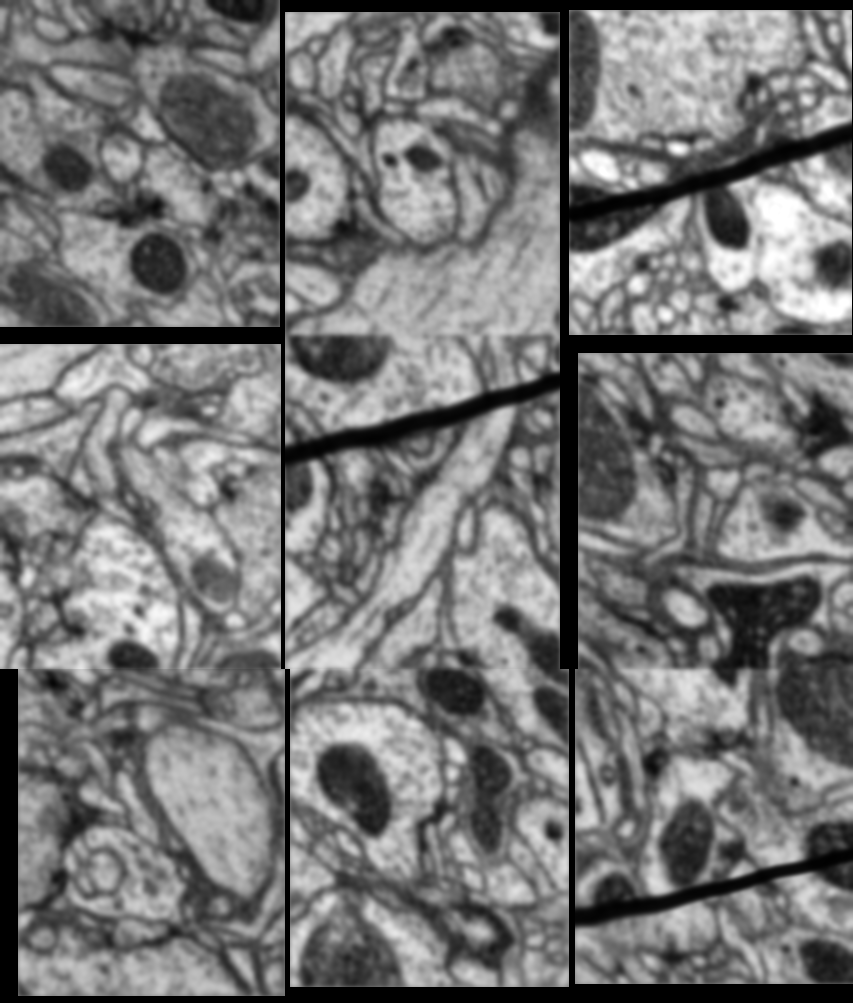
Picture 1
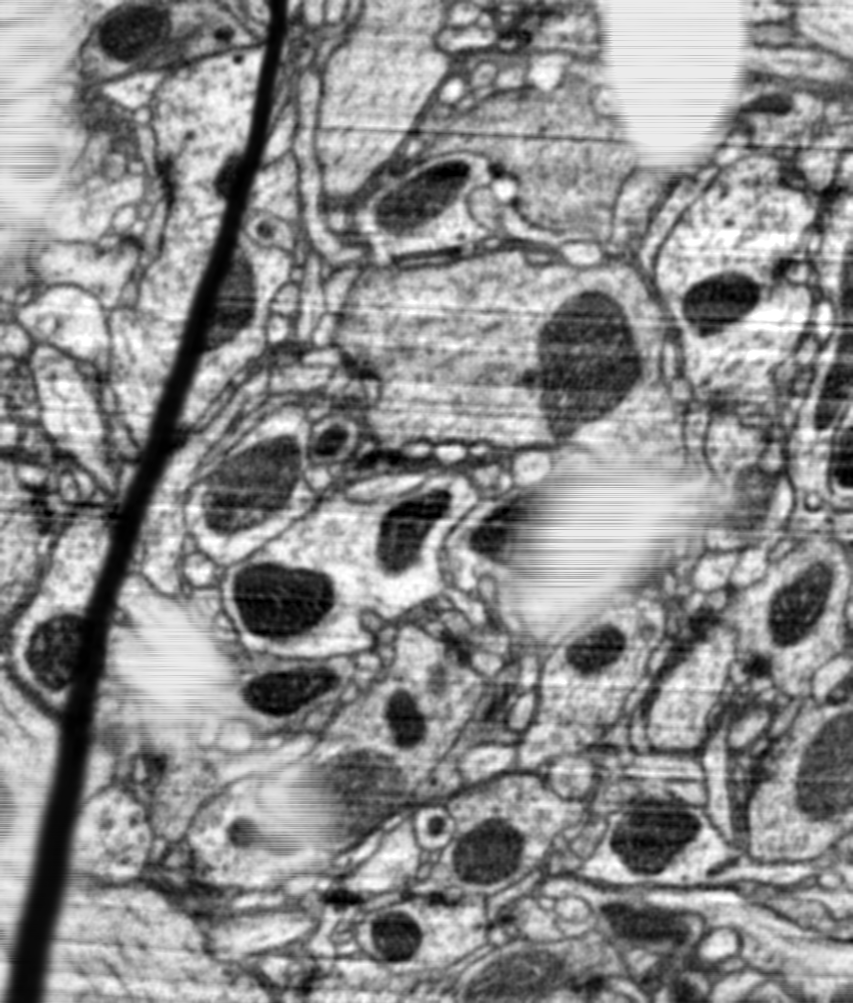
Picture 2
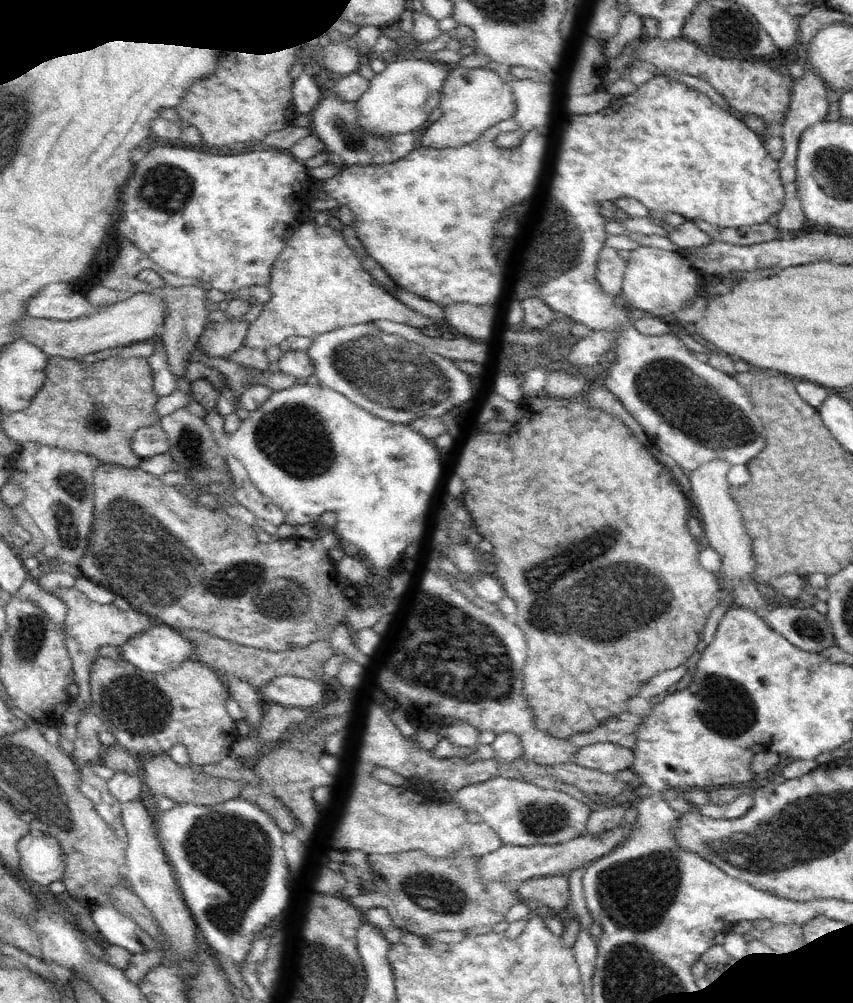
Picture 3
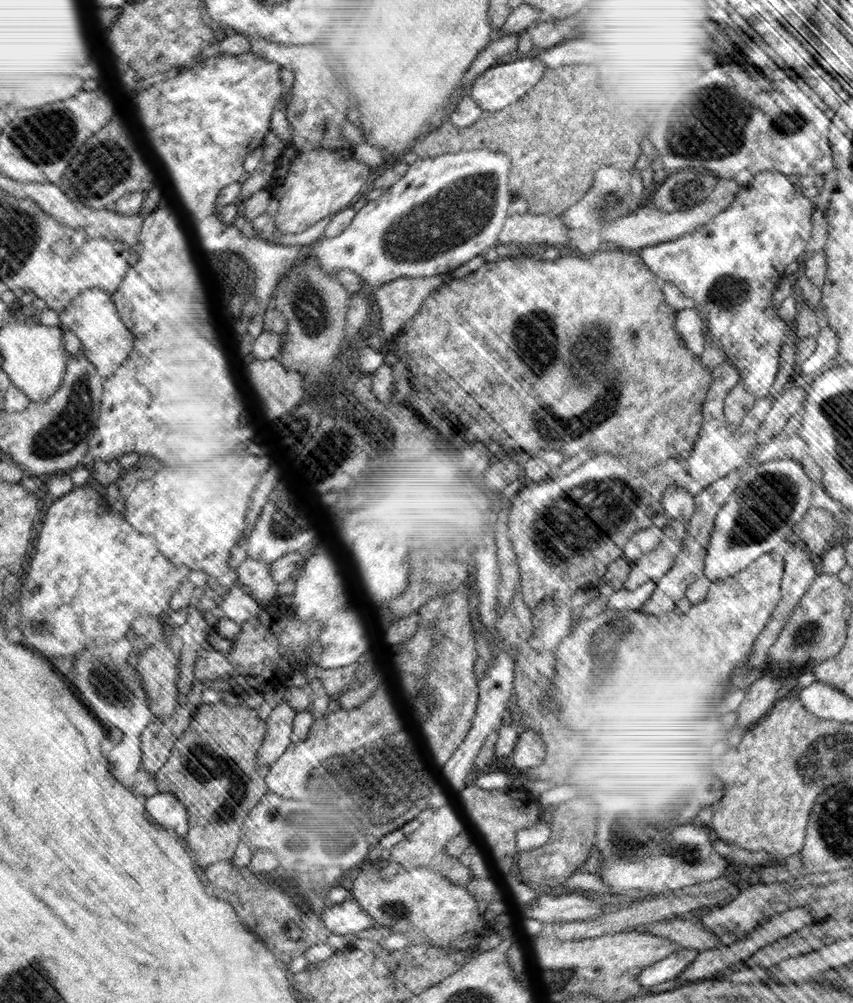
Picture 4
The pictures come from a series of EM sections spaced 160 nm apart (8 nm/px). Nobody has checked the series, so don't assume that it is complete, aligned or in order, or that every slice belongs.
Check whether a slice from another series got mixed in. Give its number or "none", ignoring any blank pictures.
none

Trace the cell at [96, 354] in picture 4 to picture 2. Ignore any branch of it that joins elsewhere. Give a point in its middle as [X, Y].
[68, 318]

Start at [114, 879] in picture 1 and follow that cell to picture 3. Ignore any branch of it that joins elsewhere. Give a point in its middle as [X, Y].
[726, 534]

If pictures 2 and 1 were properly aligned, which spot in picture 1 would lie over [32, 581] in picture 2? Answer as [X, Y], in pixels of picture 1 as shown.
[550, 561]

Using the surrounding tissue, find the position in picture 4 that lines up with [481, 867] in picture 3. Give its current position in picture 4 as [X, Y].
[790, 578]

